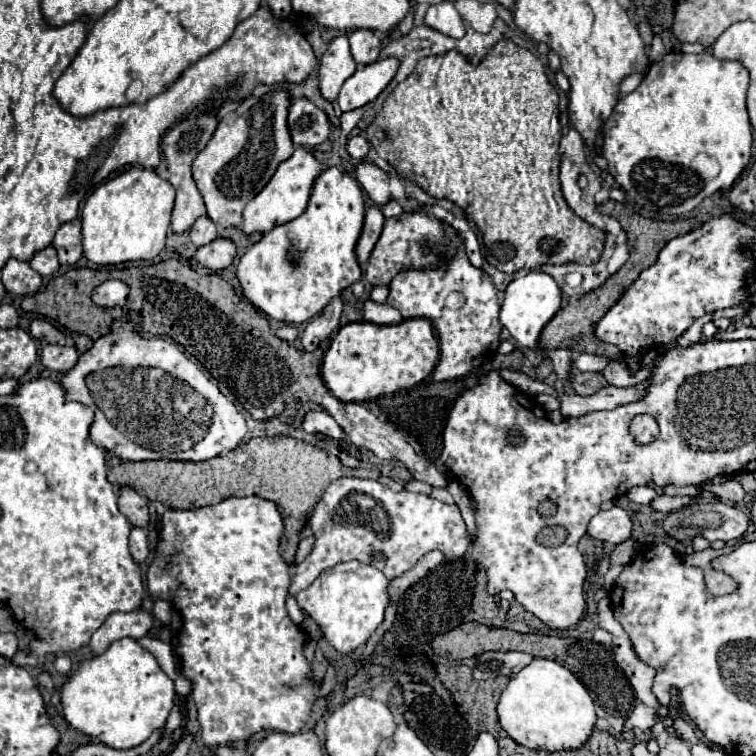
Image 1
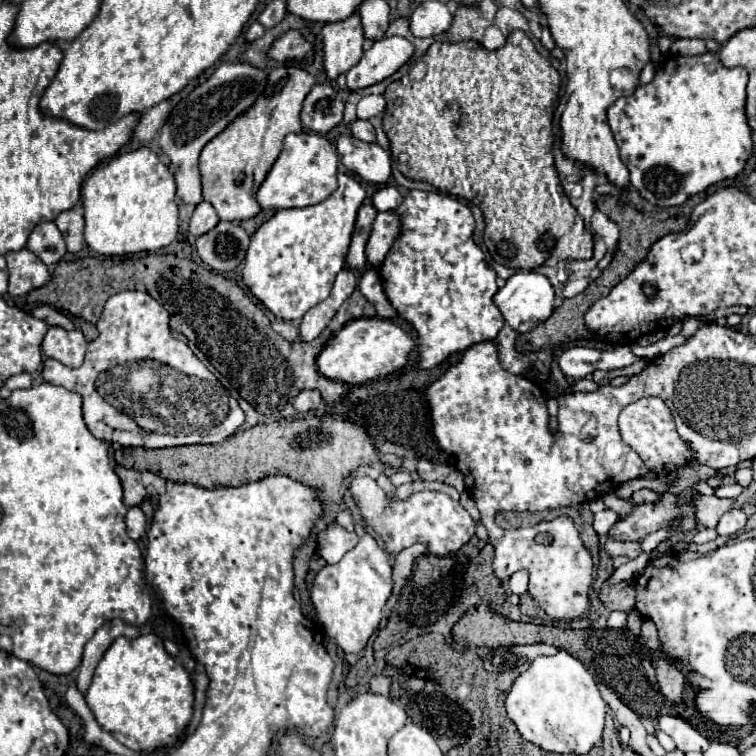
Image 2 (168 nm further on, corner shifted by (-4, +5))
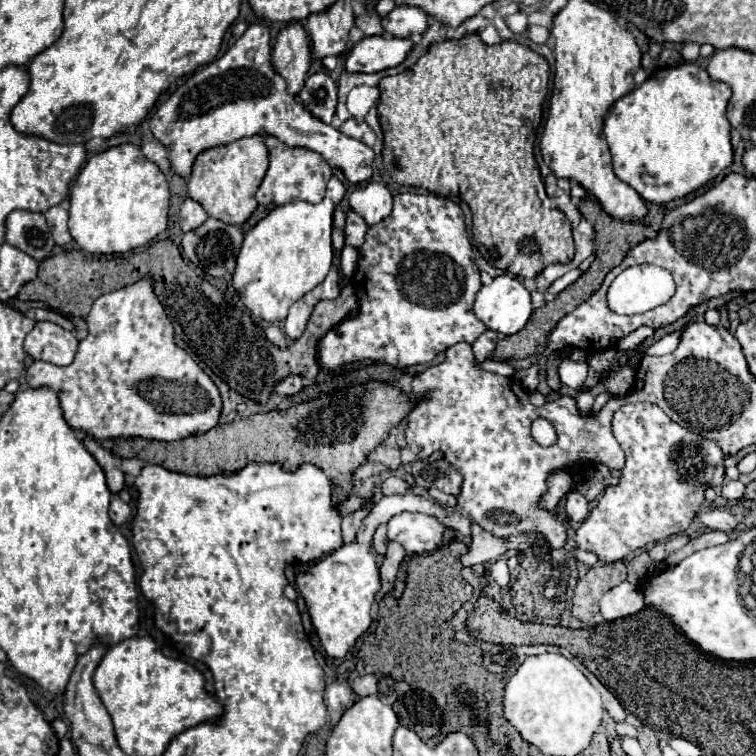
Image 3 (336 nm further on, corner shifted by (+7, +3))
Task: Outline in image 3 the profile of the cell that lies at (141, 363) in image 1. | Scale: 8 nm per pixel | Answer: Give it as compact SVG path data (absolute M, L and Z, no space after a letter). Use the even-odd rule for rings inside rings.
M139 280L127 288L99 296L87 316L89 336L79 342L77 356L71 366L61 368L51 362L35 360L27 368L31 388L49 386L61 398L61 408L67 424L95 440L109 438L145 438L173 442L193 434L205 434L219 424L221 396L211 378L197 362L173 342L173 326L153 294L151 280ZM139 372L153 372L151 378L139 380Z

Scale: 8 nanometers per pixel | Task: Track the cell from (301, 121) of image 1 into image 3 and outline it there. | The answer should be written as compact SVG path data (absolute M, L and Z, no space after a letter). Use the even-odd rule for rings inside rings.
M317 72L305 80L305 86L297 98L315 118L329 124L335 114L337 86L327 72Z

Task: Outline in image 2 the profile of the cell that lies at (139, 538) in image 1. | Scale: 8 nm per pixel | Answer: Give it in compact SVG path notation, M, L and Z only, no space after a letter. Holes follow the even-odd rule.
M138 506L128 508L128 512L126 512L128 536L134 538L134 540L140 540L140 538L146 534L146 526L148 526L148 520L146 520L144 512L142 512Z

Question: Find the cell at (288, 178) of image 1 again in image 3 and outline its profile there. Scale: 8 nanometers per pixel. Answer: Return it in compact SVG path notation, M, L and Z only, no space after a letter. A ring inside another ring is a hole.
M267 136L265 144L269 148L269 170L255 194L257 202L263 206L271 206L271 204L279 206L295 200L305 200L311 204L321 202L327 188L327 174L331 178L329 164L317 152L309 148L299 148L299 146L287 146L275 136Z

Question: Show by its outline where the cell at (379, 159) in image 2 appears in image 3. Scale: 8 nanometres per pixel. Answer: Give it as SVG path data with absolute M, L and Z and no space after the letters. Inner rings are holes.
M255 22L221 58L199 68L155 110L149 126L153 136L167 148L173 172L181 178L189 178L197 152L213 148L213 144L229 144L265 130L289 146L315 150L331 168L341 170L353 184L369 180L375 152L361 140L353 140L331 124L313 118L295 96L285 92L285 80L273 72L269 56L269 28Z

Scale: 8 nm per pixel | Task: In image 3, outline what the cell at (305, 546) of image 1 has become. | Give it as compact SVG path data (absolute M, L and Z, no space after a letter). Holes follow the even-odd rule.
M349 496L341 506L339 506L339 516L347 516L351 512L355 512L357 508L363 506L363 500L357 498L357 496Z

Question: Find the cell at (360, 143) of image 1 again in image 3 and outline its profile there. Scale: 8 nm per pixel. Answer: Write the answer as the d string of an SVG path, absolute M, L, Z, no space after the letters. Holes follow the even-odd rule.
M349 118L349 120L345 120L343 124L341 124L341 128L339 128L343 134L347 134L349 138L355 138L355 140L361 140L363 138L363 134L369 130L369 126L365 124L365 122L357 122L357 120L353 120L353 118Z

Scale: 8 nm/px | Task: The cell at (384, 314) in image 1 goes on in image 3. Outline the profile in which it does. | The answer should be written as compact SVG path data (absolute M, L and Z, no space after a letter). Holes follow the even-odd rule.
M345 246L343 252L341 252L341 272L347 280L353 278L355 270L357 270L357 260L359 260L359 252L355 248Z

